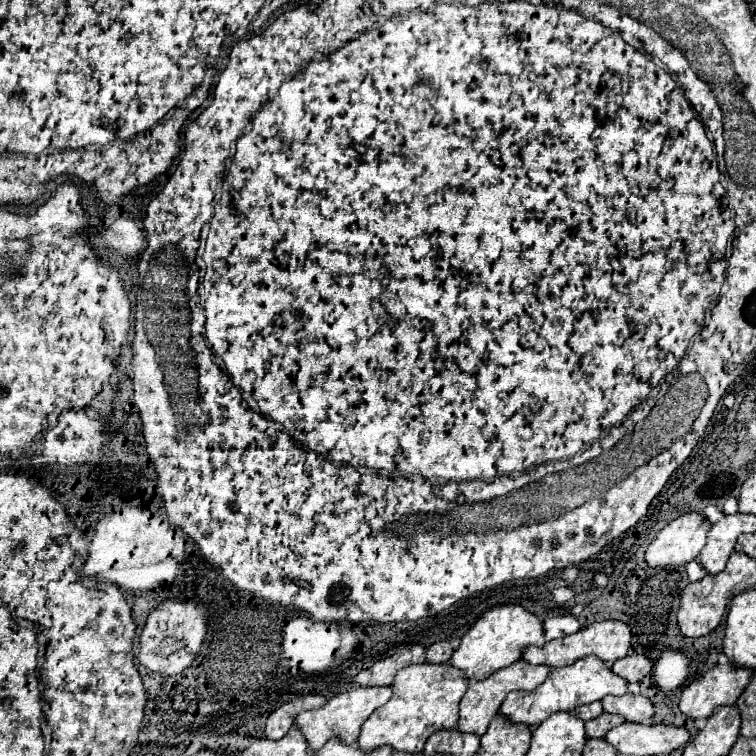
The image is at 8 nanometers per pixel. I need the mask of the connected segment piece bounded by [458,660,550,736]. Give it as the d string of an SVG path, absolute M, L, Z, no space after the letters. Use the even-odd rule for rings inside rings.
M518 660L516 664L494 672L492 676L488 676L486 680L480 682L470 682L462 702L460 702L460 722L458 722L458 730L462 732L476 732L476 734L484 734L488 730L490 720L498 714L504 698L508 696L508 692L512 690L534 690L536 686L540 686L550 674L548 666L532 666L526 664L526 660Z

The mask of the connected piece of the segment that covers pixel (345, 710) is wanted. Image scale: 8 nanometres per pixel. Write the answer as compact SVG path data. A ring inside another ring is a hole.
M358 686L358 688L350 688L348 692L342 692L342 694L336 694L334 698L330 698L322 708L300 712L300 716L296 718L296 724L302 730L302 734L308 738L310 750L314 750L314 752L320 746L324 746L328 738L334 738L334 736L344 738L346 744L352 744L352 742L358 740L360 728L366 722L366 718L372 716L372 712L376 708L384 706L390 696L392 696L392 686Z

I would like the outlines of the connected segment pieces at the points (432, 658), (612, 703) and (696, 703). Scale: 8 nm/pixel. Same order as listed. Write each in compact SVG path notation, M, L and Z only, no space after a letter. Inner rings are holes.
M436 642L426 650L426 662L448 662L454 648L450 642Z
M624 694L624 696L606 696L602 700L604 712L620 714L628 722L640 722L640 724L652 724L654 706L652 702L642 694Z
M724 664L708 670L700 680L694 680L682 690L680 710L682 714L698 720L710 718L712 710L718 706L734 706L748 682L752 680L752 670Z

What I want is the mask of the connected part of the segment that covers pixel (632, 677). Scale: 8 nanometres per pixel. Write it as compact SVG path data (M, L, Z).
M630 654L612 664L612 670L628 682L640 682L652 672L652 662L642 654Z

